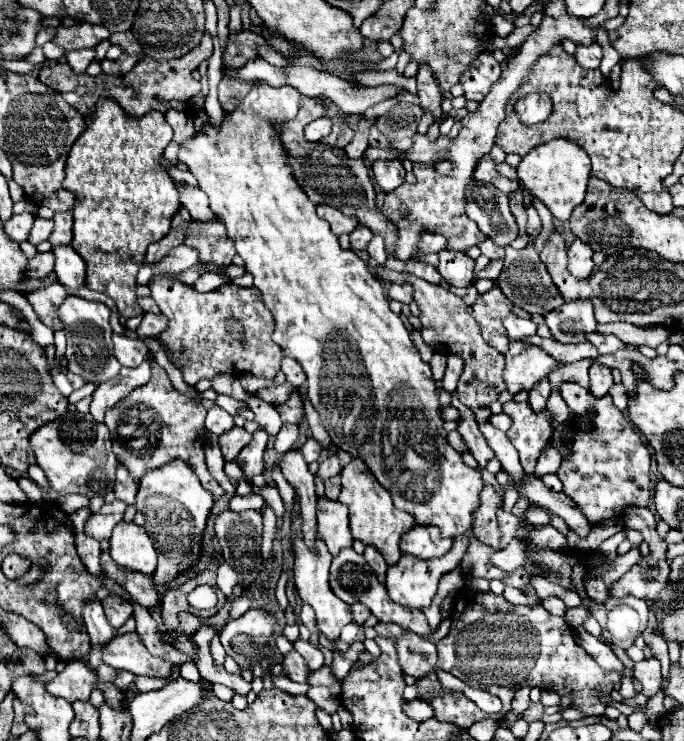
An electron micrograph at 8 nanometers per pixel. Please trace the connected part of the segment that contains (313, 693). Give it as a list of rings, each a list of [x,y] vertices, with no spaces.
[[[310,686],[308,688],[308,698],[312,698],[314,704],[318,704],[322,710],[326,710],[328,714],[336,712],[340,708],[340,700],[336,696],[330,694],[330,690],[326,686]]]

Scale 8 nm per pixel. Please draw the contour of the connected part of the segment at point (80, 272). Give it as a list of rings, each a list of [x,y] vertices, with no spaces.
[[[58,246],[58,248],[52,248],[52,252],[56,256],[54,272],[58,280],[66,288],[72,288],[72,290],[84,288],[86,286],[86,262],[80,258],[80,254],[76,254],[72,246]]]

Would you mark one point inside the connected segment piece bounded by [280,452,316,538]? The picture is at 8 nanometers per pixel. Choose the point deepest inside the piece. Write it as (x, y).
(294, 467)

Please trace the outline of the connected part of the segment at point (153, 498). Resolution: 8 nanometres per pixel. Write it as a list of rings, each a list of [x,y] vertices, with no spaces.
[[[172,460],[152,468],[140,480],[136,496],[134,522],[146,528],[158,552],[158,568],[154,572],[156,584],[168,584],[172,578],[190,568],[200,554],[200,540],[208,512],[212,508],[212,494],[202,488],[196,472],[184,460]]]

